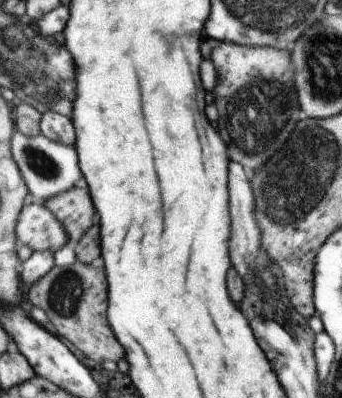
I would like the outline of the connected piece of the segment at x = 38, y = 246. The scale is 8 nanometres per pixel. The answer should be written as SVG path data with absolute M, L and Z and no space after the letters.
M29 204L21 210L16 227L20 245L26 245L33 252L55 251L72 243L69 233L60 218L43 204Z

